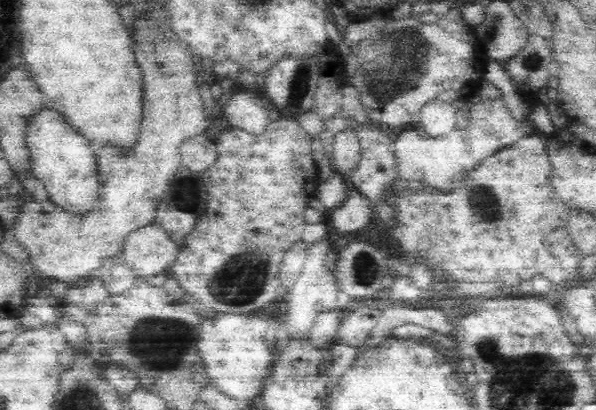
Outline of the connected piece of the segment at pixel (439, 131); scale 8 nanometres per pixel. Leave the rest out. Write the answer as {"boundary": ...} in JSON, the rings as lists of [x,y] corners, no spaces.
{"boundary":[[[436,97],[425,103],[419,110],[418,126],[424,127],[432,137],[447,134],[455,125],[457,104]]]}

